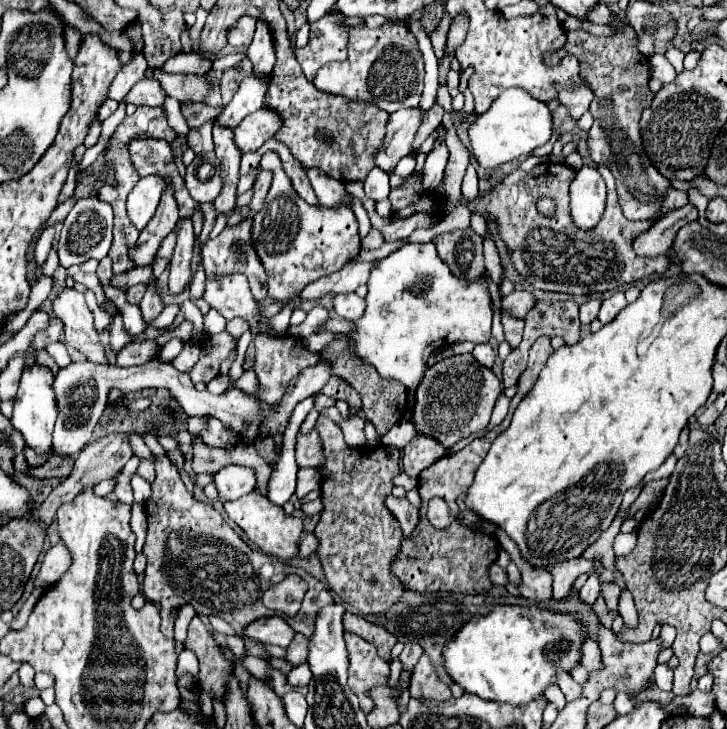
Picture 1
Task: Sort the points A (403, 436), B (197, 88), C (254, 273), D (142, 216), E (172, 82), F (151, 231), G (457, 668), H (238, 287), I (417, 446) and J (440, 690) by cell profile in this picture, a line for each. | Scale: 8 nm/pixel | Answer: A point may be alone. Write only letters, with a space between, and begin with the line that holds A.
A
B E
C
D
F
G
H
I
J

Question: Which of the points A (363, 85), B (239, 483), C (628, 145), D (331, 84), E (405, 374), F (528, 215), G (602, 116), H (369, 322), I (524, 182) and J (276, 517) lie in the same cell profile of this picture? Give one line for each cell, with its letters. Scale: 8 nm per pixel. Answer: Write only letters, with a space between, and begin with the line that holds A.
A D
B
C G
E H
F I
J

